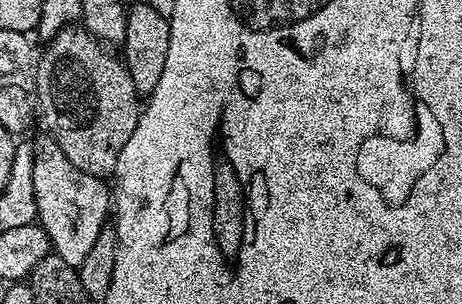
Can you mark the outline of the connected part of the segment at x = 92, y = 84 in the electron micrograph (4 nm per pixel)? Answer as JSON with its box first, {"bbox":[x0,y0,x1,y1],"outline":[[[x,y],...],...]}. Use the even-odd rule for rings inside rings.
{"bbox":[35,26,143,177],"outline":[[[67,26],[59,30],[59,34],[55,34],[55,38],[48,41],[44,48],[45,53],[42,56],[40,53],[35,60],[35,104],[40,119],[41,116],[45,119],[44,131],[52,136],[59,150],[67,154],[71,166],[79,166],[83,174],[112,177],[119,154],[123,146],[127,146],[127,138],[131,138],[143,107],[124,59],[120,55],[112,56],[106,45],[81,26]]]}

